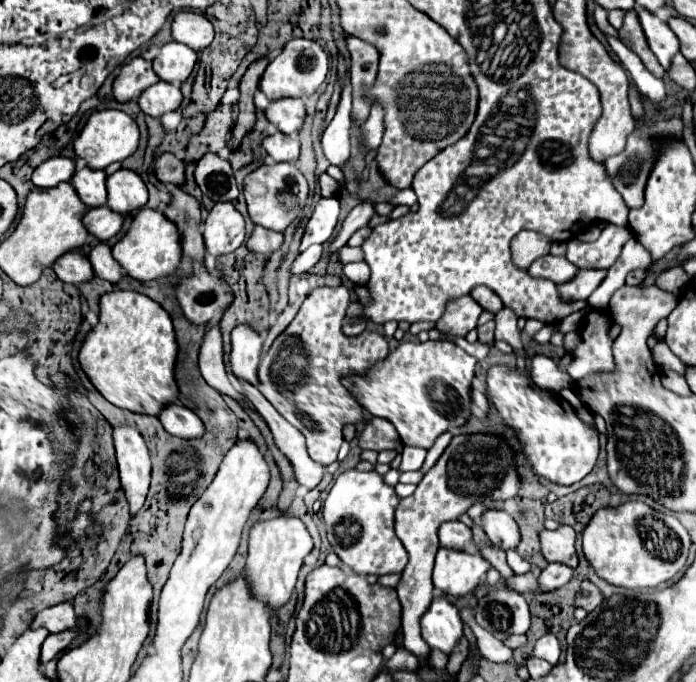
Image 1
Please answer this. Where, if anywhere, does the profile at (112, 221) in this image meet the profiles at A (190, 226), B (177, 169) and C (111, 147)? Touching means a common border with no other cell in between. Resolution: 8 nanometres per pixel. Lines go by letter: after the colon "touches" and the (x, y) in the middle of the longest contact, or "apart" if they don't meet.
A: apart
B: apart
C: apart

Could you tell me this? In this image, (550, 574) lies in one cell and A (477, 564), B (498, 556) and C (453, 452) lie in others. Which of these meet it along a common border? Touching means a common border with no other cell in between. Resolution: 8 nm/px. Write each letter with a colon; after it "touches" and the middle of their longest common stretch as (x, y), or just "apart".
A: apart
B: apart
C: apart

